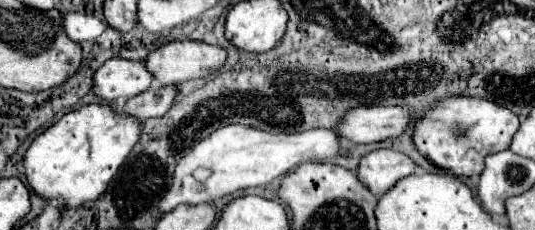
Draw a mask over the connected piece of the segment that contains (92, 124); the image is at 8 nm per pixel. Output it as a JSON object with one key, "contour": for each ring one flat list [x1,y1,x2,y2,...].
{"contour":[[87,104,67,112,57,124,39,134,25,152,23,168,29,186,47,200,61,198,67,208,79,208,99,198,127,154,139,142,141,122,129,114,115,112,107,104]]}

